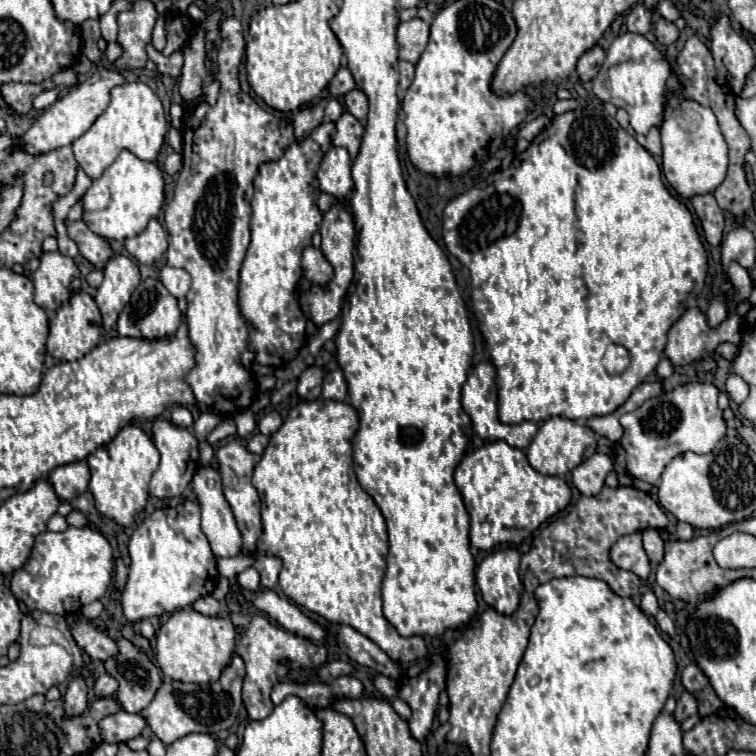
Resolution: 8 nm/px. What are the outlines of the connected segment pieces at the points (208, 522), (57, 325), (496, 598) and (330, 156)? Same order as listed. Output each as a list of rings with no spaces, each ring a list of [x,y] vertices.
[[[204,467],[204,469],[196,471],[192,487],[194,487],[194,493],[196,493],[200,509],[202,509],[202,533],[210,541],[212,553],[216,557],[238,557],[242,553],[242,535],[240,535],[240,531],[236,527],[236,521],[234,521],[234,515],[230,511],[230,505],[224,499],[222,481],[220,481],[220,475],[218,475],[218,469],[206,469]]]
[[[78,291],[74,293],[68,303],[64,303],[58,311],[56,317],[50,323],[50,337],[48,337],[48,351],[52,357],[62,359],[62,361],[76,361],[90,353],[102,339],[102,315],[90,293]]]
[[[514,547],[492,551],[476,569],[476,583],[484,601],[498,613],[510,615],[520,601],[520,553]]]
[[[332,147],[318,169],[320,189],[334,197],[350,197],[354,181],[350,175],[350,155],[344,147]]]

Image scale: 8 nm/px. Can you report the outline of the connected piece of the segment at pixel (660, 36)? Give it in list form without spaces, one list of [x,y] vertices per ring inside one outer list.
[[[662,17],[656,21],[656,31],[654,33],[656,33],[656,39],[658,39],[660,45],[672,45],[680,35],[678,27],[674,23],[662,19]]]

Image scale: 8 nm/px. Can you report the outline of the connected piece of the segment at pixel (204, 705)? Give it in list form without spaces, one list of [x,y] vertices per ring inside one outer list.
[[[232,655],[230,665],[224,669],[220,681],[212,685],[194,685],[194,683],[182,683],[182,681],[162,681],[160,689],[156,691],[152,703],[140,711],[148,727],[152,729],[152,735],[158,737],[164,745],[174,743],[176,739],[188,735],[188,733],[208,733],[214,735],[218,731],[230,729],[238,717],[238,711],[242,707],[242,679],[244,679],[244,661],[238,655]]]

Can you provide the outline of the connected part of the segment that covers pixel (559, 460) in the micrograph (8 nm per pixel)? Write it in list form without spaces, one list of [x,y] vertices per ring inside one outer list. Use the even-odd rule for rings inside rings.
[[[550,417],[546,419],[536,437],[532,439],[526,455],[530,465],[544,473],[544,475],[564,475],[568,471],[572,471],[578,463],[582,463],[582,459],[588,459],[590,455],[596,453],[596,437],[594,431],[590,431],[590,427],[580,425],[572,419],[564,419],[564,417]]]

